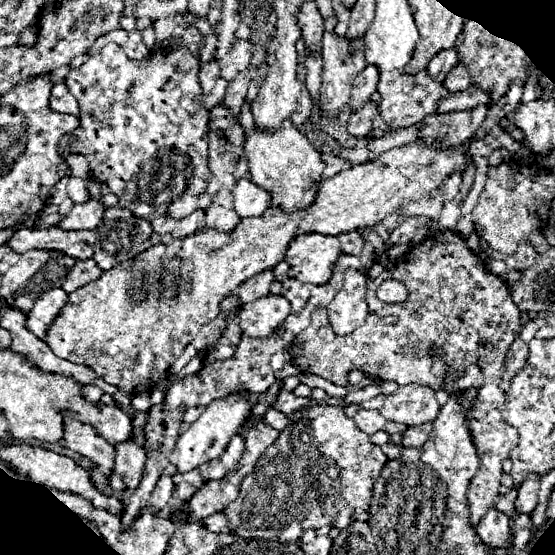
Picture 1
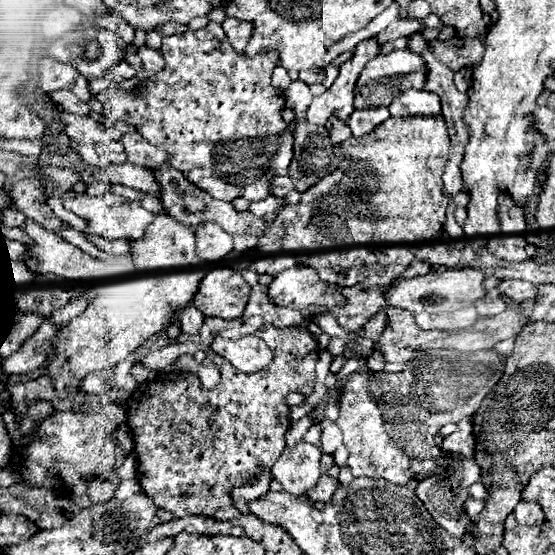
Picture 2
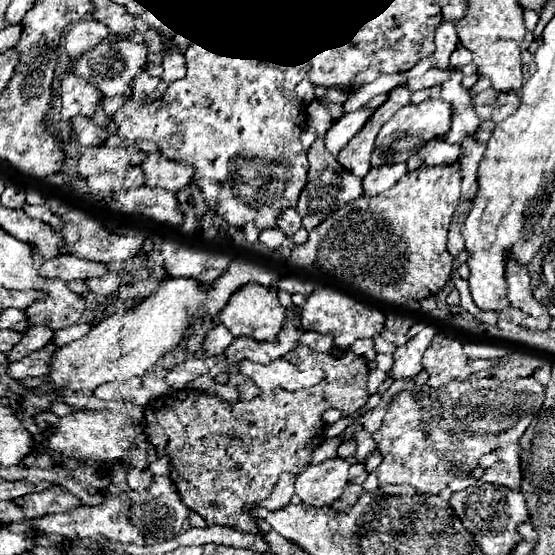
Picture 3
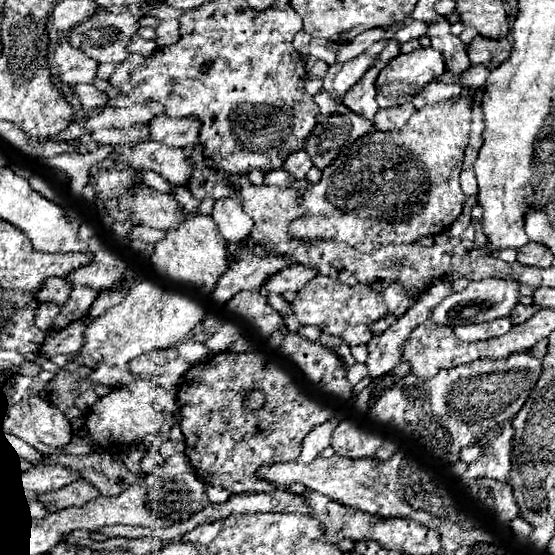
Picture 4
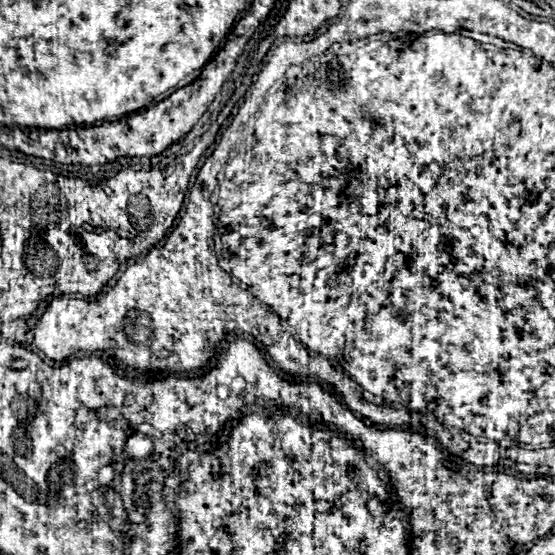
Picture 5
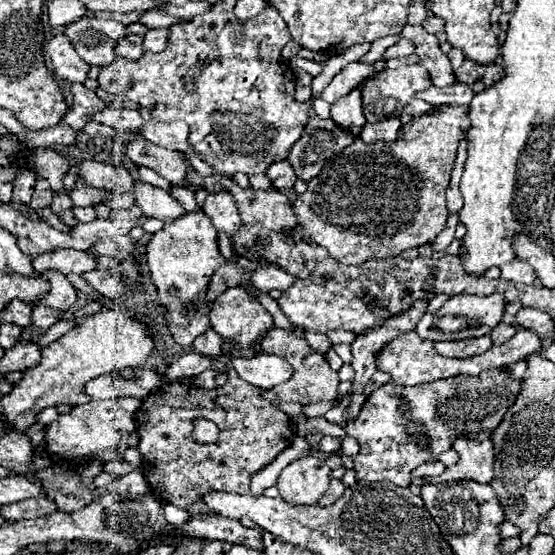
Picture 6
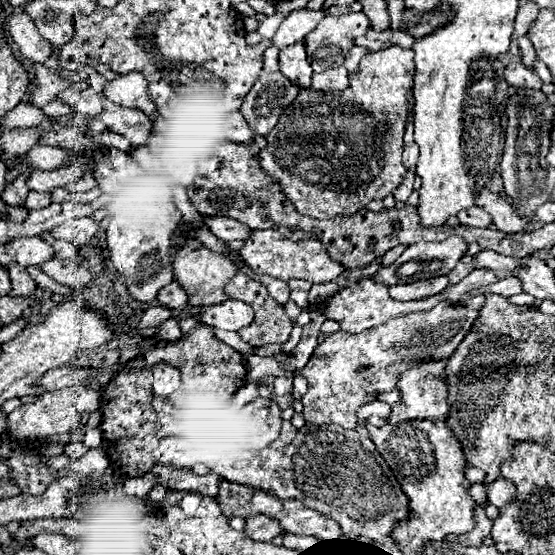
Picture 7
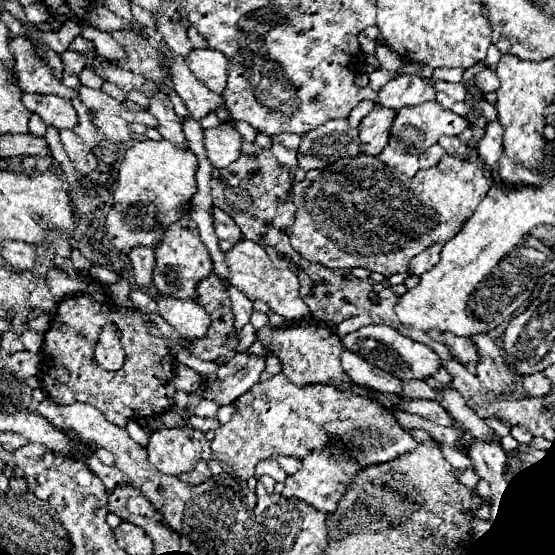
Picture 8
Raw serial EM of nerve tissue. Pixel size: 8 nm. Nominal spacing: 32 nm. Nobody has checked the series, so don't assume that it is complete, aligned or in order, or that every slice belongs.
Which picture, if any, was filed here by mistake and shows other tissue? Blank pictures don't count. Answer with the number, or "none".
5

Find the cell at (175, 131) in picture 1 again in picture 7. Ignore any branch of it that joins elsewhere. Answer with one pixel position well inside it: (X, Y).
(179, 26)

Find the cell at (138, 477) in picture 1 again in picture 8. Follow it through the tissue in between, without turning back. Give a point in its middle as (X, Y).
(463, 349)

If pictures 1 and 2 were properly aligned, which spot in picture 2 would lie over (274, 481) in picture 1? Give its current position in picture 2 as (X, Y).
(430, 371)

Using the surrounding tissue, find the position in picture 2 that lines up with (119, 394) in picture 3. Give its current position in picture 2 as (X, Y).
(106, 385)

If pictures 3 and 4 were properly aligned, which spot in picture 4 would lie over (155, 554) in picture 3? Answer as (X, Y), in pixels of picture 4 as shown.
(174, 535)

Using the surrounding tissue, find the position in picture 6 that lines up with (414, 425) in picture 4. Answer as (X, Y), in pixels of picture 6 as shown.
(400, 426)

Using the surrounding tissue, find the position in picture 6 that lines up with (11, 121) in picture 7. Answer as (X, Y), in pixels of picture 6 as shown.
(53, 138)

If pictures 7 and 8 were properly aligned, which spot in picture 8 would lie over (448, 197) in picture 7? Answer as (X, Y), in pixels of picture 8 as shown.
(441, 311)

